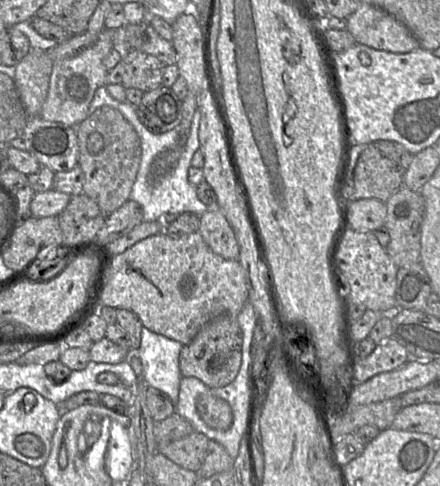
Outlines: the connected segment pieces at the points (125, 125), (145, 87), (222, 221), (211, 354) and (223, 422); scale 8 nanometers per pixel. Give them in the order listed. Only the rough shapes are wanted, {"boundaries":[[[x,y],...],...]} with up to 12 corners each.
{"boundaries":[[[98,108],[75,130],[82,193],[108,216],[129,199],[140,138]],[[142,51],[123,54],[125,88],[161,85],[166,65]],[[218,208],[200,216],[198,232],[215,254],[238,260],[234,231]],[[237,315],[205,323],[179,356],[182,377],[224,387],[242,363]],[[210,392],[196,407],[211,428],[227,430],[233,420],[229,403]]]}

